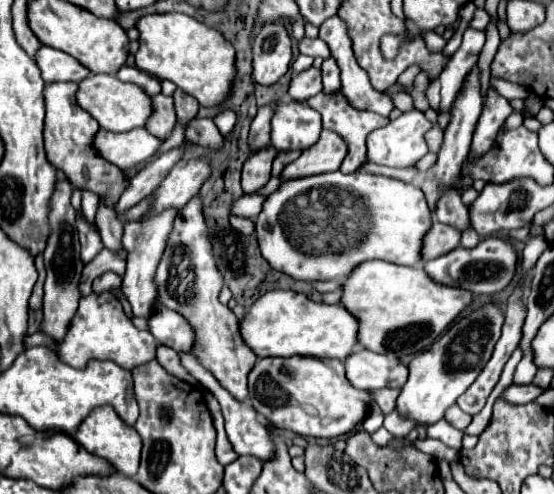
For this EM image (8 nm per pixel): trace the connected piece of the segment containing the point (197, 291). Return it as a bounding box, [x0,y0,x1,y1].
[155,198,257,400]

